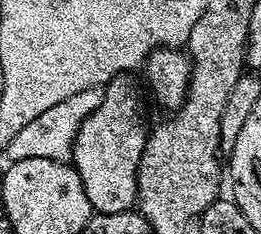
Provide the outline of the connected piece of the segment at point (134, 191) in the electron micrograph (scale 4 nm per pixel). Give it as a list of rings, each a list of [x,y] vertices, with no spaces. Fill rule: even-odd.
[[[133,74],[117,75],[105,86],[104,101],[80,125],[80,133],[76,133],[74,157],[72,165],[80,173],[80,181],[84,181],[84,193],[88,193],[91,212],[99,215],[108,213],[124,213],[131,210],[138,202],[138,170],[146,148],[146,111],[142,108],[142,95],[138,92],[138,83]]]

